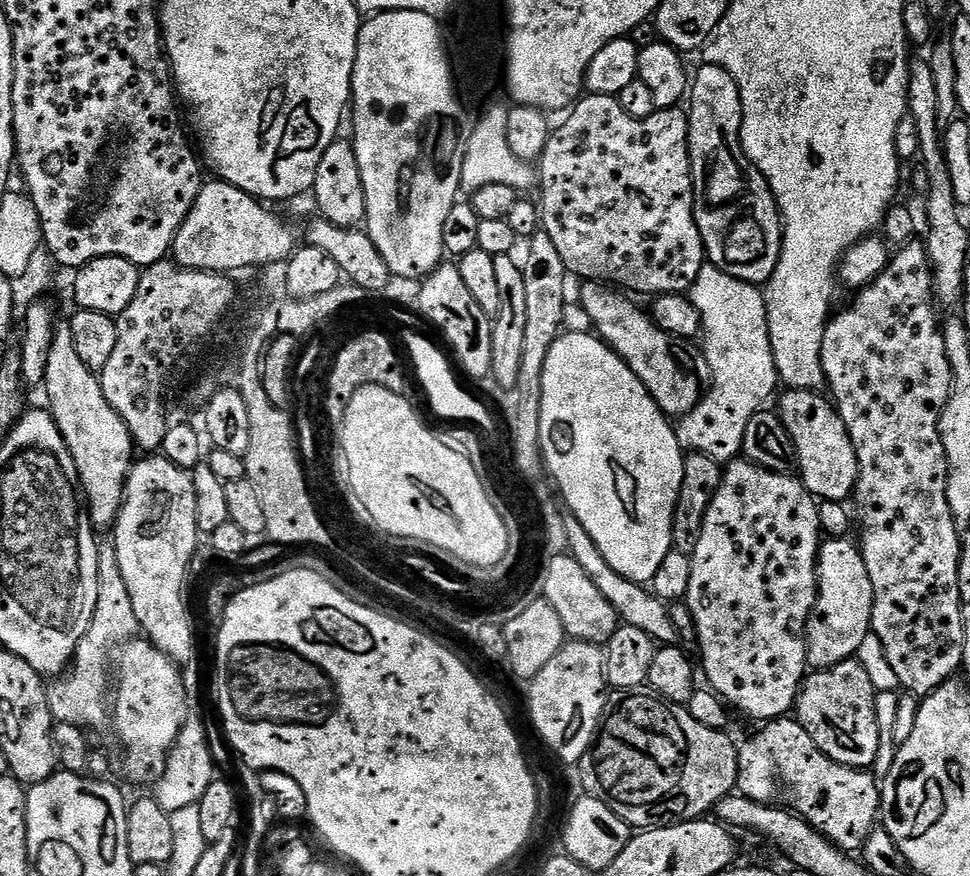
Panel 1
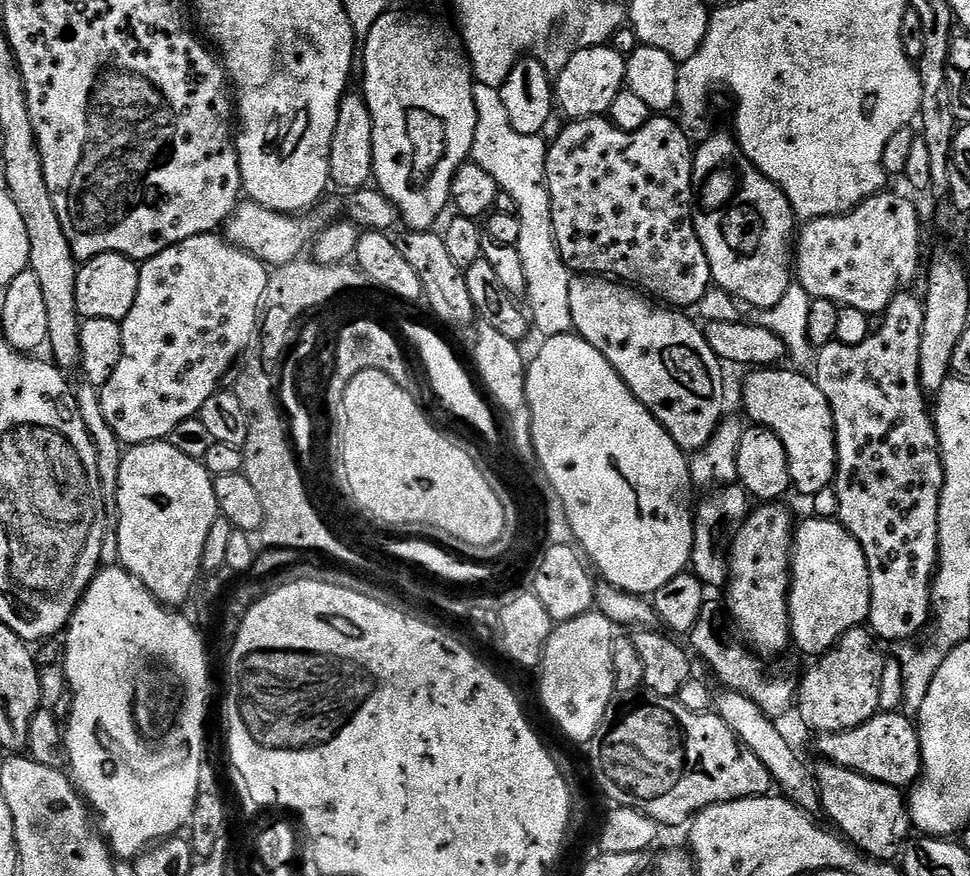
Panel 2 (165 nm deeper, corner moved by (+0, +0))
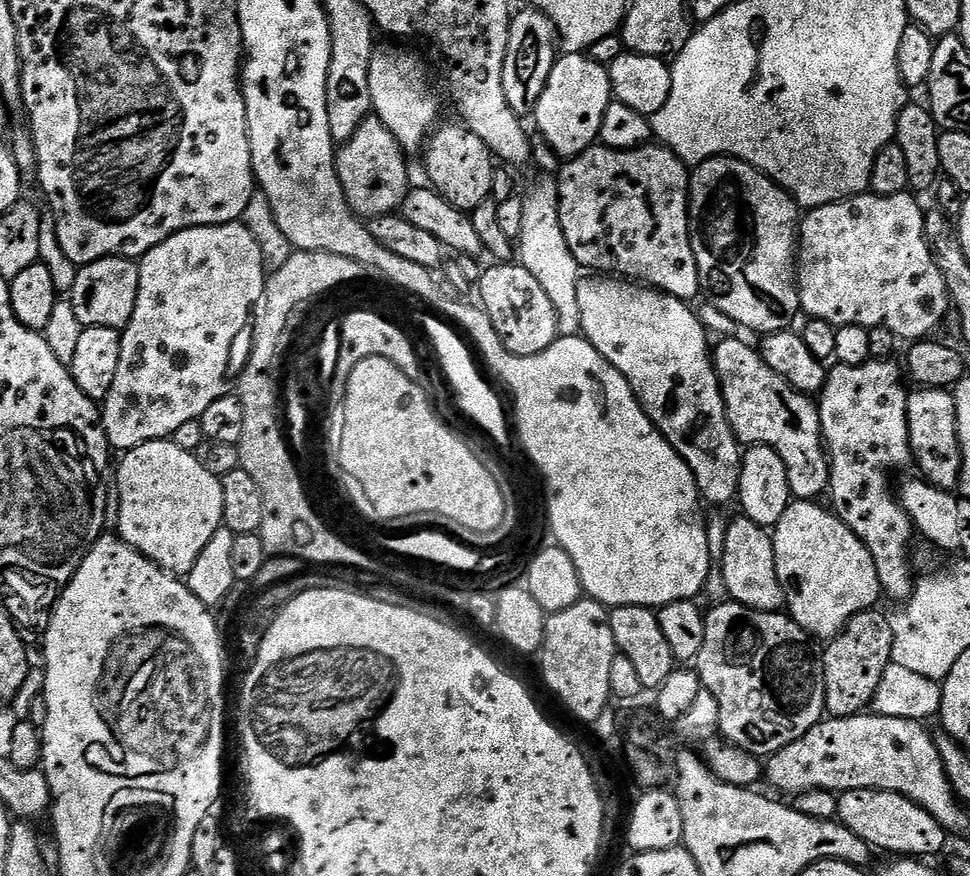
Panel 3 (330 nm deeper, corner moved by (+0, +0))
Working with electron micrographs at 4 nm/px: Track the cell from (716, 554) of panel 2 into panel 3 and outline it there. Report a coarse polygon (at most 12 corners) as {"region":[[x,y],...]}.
{"region":[[729,519],[718,575],[731,599],[784,612],[769,529]]}

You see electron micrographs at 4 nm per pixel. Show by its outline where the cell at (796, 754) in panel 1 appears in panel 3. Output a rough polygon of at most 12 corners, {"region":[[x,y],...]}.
{"region":[[902,794],[840,796],[839,823],[896,858],[936,856],[950,840]]}

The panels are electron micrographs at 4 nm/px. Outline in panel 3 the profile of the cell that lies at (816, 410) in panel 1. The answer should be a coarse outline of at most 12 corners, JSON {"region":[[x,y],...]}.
{"region":[[744,340],[714,363],[744,446],[786,462],[790,490],[828,492],[819,407]]}

